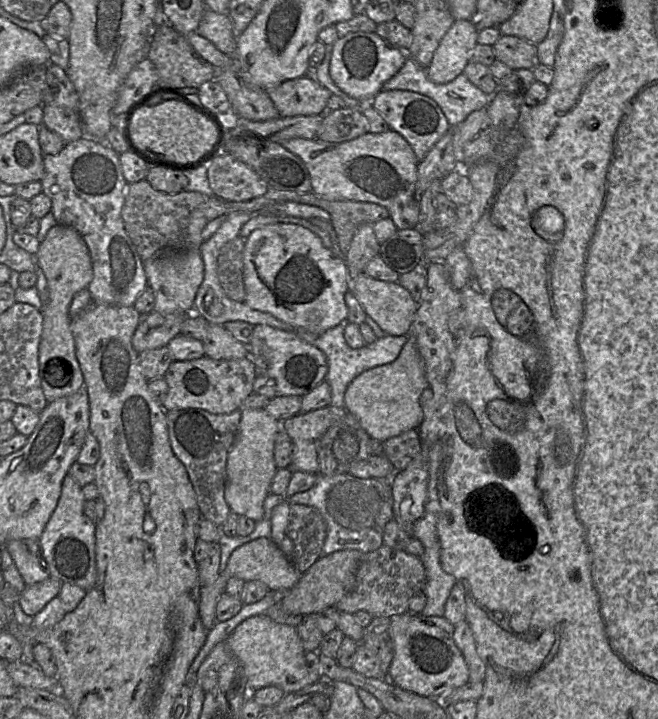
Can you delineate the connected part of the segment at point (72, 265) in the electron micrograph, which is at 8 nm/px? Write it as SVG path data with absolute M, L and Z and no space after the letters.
M56 224L40 243L36 261L42 269L48 287L48 303L42 305L43 329L39 344L39 376L48 403L76 393L84 385L71 332L70 305L76 293L87 289L93 279L93 267L87 245L72 227Z

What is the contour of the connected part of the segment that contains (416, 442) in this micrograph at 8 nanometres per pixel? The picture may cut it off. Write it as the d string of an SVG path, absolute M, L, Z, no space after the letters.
M410 429L382 443L383 454L395 472L406 469L420 454L421 441L417 429Z

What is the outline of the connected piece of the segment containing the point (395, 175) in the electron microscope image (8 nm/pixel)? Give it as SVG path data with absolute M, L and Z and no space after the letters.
M391 129L383 133L367 132L342 143L328 143L317 138L294 138L278 143L304 162L314 194L331 201L375 203L388 210L397 230L416 227L420 213L416 191L419 160L397 132Z

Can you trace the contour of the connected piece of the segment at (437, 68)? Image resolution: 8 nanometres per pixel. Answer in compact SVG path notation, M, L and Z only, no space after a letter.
M455 20L426 68L428 78L434 83L446 84L462 74L478 43L477 37L478 31L470 20Z

